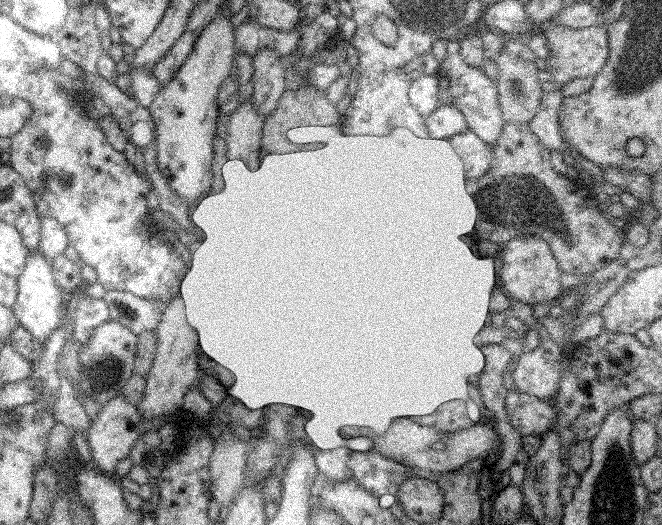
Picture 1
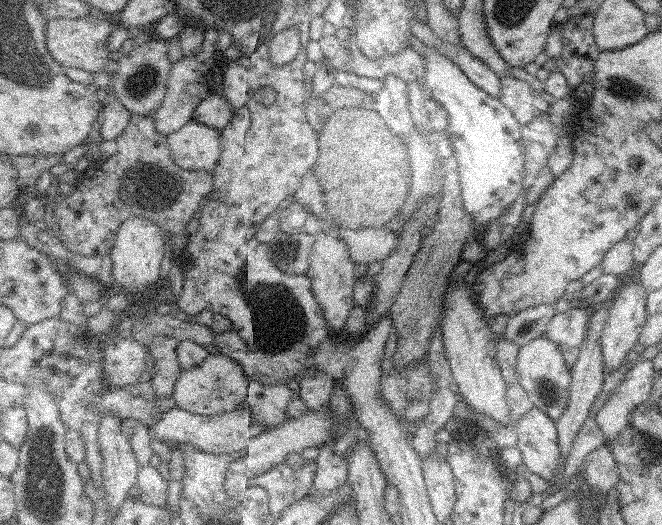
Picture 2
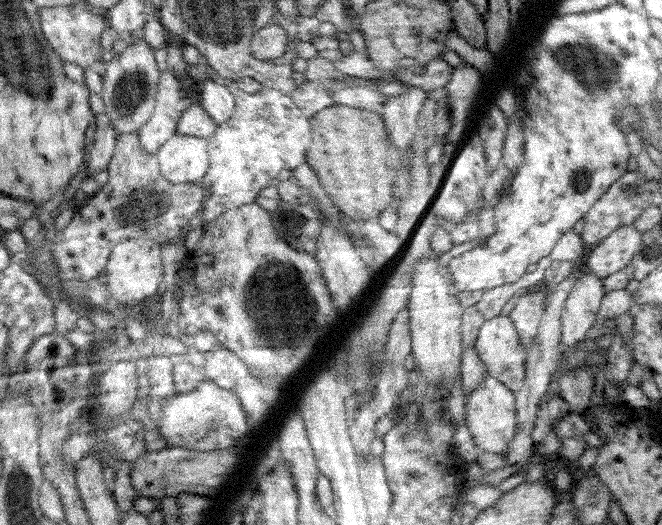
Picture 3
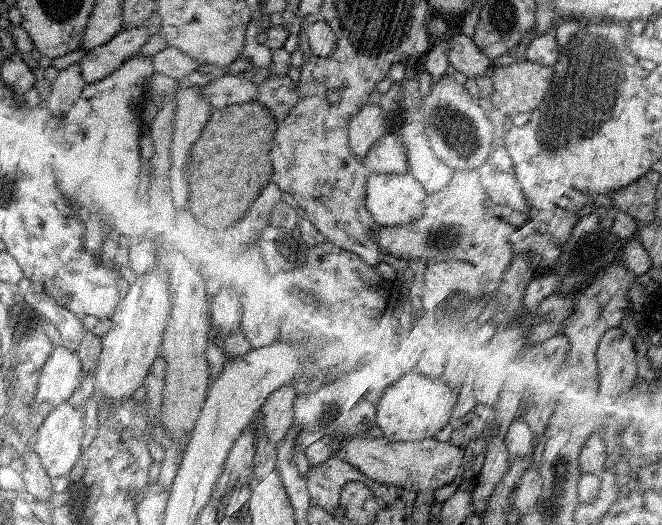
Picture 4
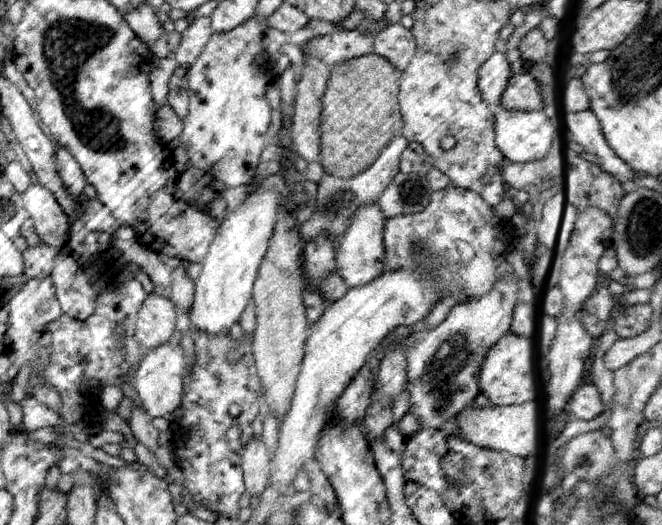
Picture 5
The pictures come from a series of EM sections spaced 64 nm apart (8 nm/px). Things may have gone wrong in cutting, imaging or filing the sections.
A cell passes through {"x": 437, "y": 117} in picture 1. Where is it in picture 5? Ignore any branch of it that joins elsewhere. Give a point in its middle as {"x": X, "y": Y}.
{"x": 522, "y": 94}

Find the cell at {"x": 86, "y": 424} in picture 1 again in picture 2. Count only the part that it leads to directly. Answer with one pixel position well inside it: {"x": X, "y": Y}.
{"x": 590, "y": 438}

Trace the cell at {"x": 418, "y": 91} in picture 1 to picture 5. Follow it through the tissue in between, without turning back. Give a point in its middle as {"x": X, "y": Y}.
{"x": 494, "y": 75}

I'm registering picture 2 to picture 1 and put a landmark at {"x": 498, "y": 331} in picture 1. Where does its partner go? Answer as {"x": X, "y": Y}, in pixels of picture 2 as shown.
{"x": 162, "y": 324}

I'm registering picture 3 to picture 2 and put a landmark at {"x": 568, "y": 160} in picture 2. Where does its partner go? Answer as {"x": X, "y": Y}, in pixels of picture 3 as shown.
{"x": 520, "y": 143}

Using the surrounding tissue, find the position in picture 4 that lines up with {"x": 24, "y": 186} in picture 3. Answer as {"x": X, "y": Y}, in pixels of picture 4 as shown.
{"x": 609, "y": 174}

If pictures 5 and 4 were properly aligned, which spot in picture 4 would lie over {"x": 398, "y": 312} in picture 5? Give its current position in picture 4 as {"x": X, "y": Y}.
{"x": 288, "y": 373}

